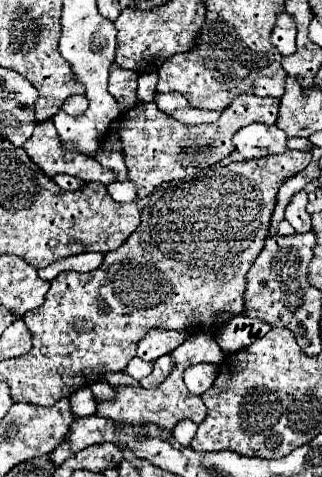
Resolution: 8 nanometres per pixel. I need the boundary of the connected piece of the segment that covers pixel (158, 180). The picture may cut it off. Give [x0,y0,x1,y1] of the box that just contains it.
[117,95,279,197]

